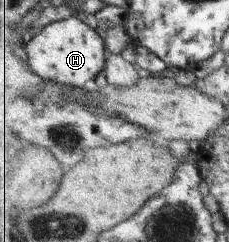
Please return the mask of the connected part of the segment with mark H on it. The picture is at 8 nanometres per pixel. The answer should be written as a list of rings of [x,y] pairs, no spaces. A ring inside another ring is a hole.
[[[69,17],[61,21],[50,23],[45,29],[35,33],[32,37],[25,39],[26,53],[30,69],[43,80],[49,80],[66,86],[79,86],[80,88],[92,84],[95,77],[103,72],[107,63],[108,50],[105,40],[86,23],[82,23],[76,17]]]

